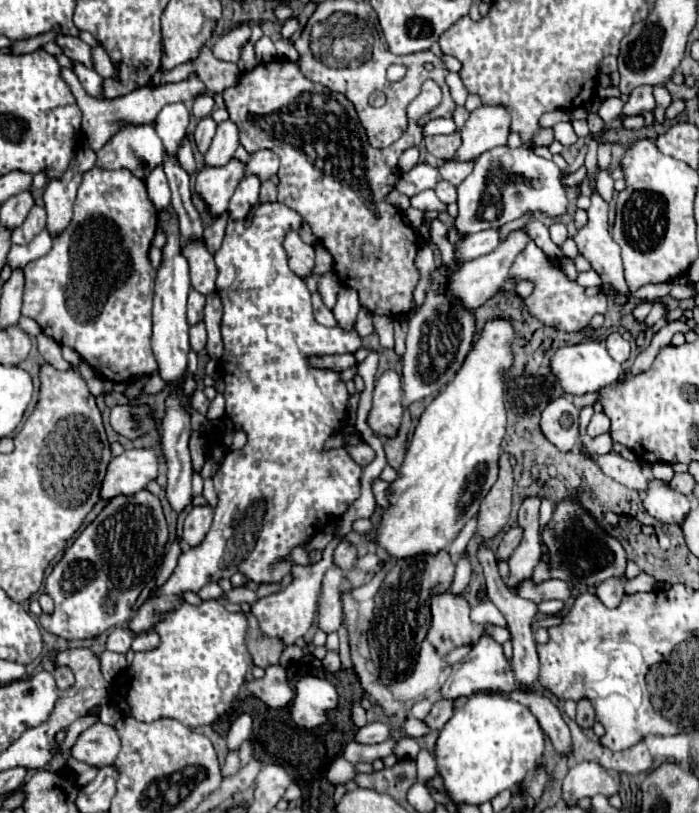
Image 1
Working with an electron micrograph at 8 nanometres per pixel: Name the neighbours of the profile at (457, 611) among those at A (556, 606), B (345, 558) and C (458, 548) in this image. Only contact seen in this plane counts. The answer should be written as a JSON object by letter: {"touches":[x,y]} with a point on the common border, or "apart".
{"A":"apart","B":"apart","C":"apart"}

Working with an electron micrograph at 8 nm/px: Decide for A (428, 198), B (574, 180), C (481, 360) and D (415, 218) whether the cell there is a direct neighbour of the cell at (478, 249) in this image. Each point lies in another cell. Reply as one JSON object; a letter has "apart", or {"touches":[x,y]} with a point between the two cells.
{"A":"apart","B":"apart","C":"apart","D":"apart"}

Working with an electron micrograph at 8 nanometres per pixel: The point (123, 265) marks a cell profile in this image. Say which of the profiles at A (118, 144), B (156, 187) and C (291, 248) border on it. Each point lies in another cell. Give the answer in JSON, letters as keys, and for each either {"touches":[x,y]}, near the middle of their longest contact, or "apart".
{"A":{"touches":[120,168]},"B":{"touches":[148,196]},"C":"apart"}

